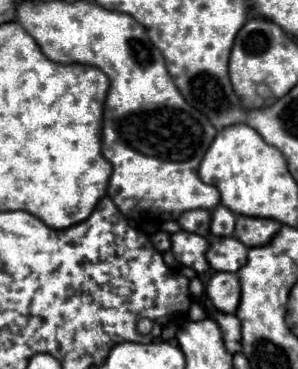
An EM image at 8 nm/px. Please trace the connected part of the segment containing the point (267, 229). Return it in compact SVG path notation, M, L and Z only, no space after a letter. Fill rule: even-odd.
M238 215L234 237L238 237L248 247L264 245L278 233L278 229L280 229L280 223L274 221L274 219Z

